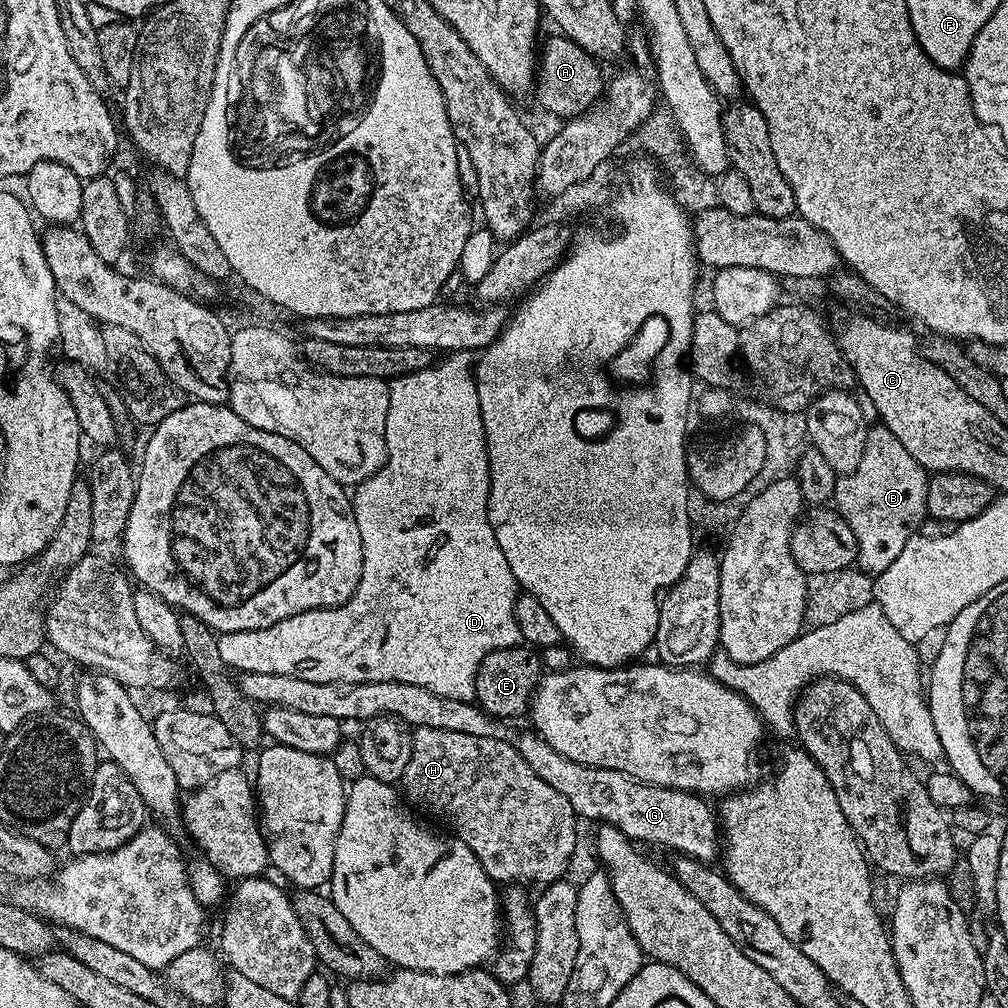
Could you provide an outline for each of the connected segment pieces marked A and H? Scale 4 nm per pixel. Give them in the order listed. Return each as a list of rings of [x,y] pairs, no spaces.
[[[555,34],[548,41],[543,41],[538,52],[538,67],[534,96],[548,112],[561,118],[580,116],[590,111],[603,96],[606,89],[606,76],[600,73],[601,65],[596,57],[582,50],[570,37]]]
[[[417,728],[412,733],[410,762],[406,762],[406,770],[398,784],[409,805],[433,812],[442,823],[452,827],[449,828],[451,835],[474,850],[478,862],[482,862],[482,870],[486,870],[497,885],[527,882],[547,886],[567,873],[564,871],[576,852],[576,811],[554,786],[538,778],[526,758],[522,758],[507,740],[460,734],[455,730]]]

